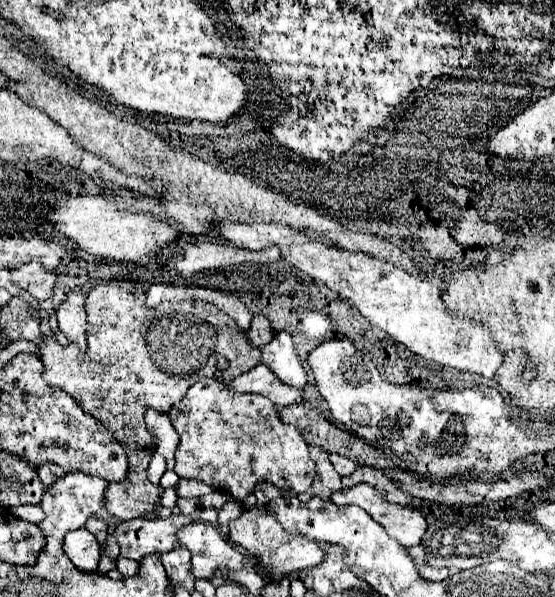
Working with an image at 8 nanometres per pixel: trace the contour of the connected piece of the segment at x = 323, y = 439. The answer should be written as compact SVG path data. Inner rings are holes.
M291 404L291 406L285 406L285 408L279 410L279 418L281 418L285 424L293 424L293 426L301 432L301 436L307 440L307 444L311 444L311 446L321 446L325 452L337 452L337 454L341 454L341 456L345 456L345 458L349 458L349 460L353 460L353 462L365 464L365 466L383 468L383 466L381 466L381 462L383 462L383 452L381 452L381 450L373 448L373 446L367 444L363 438L359 438L359 436L355 436L355 434L351 434L351 432L347 432L347 430L341 430L341 428L337 428L335 424L327 422L325 416L323 416L319 410L315 410L315 408L307 406L307 404Z

